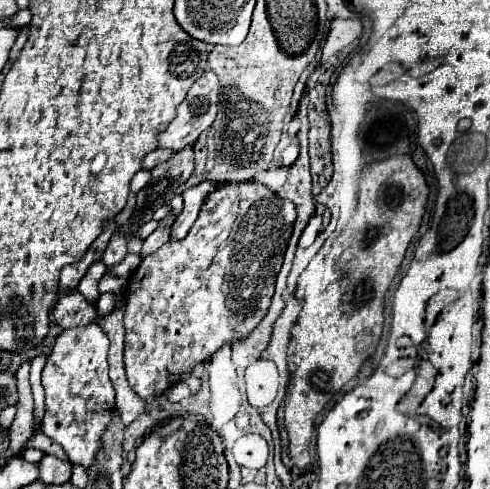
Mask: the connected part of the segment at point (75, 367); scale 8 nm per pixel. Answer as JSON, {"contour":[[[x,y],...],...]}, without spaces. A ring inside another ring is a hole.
{"contour":[[[96,323],[66,329],[58,335],[42,371],[46,391],[42,433],[64,447],[70,463],[84,465],[86,469],[96,449],[100,449],[100,437],[114,407],[114,387],[108,377],[108,347],[108,337]]]}

